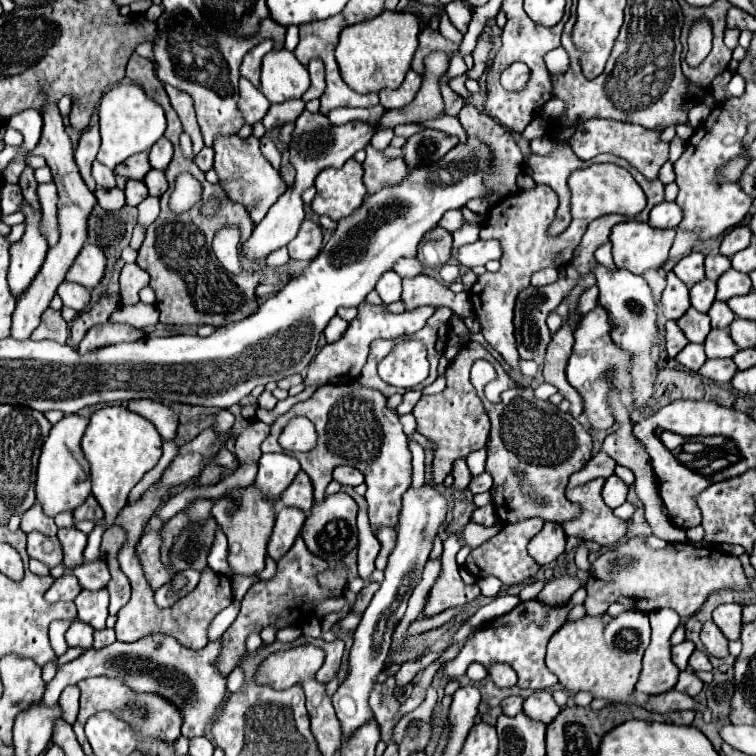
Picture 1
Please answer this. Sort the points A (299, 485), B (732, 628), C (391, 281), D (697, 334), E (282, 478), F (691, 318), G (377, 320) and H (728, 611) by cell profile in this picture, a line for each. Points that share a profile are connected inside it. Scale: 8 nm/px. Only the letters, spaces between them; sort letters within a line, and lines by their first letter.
A
B H
C
D F
E
G

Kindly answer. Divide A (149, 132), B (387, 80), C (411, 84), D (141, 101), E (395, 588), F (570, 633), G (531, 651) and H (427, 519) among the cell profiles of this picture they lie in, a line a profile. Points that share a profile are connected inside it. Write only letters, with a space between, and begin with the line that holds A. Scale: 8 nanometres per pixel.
A D
B
C
E H
F
G

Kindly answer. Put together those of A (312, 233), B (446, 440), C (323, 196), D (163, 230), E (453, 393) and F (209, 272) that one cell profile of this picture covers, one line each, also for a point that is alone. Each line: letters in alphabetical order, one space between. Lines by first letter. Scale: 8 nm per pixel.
A
B E
C
D F

